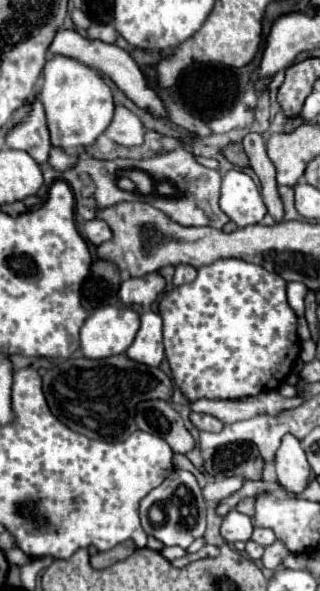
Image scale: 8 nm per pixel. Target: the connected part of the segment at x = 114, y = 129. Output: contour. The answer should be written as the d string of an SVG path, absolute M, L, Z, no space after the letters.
M115 107L115 115L105 135L119 145L141 145L141 137L145 137L145 127L135 113L127 107Z

